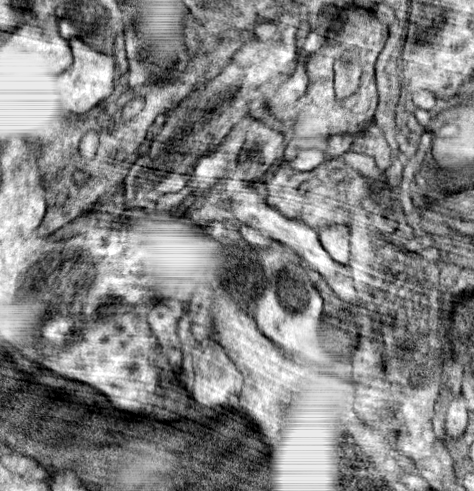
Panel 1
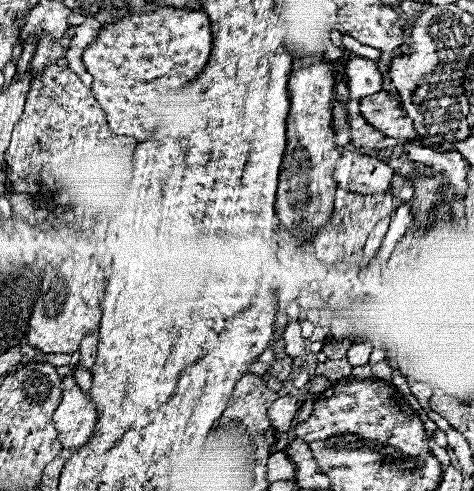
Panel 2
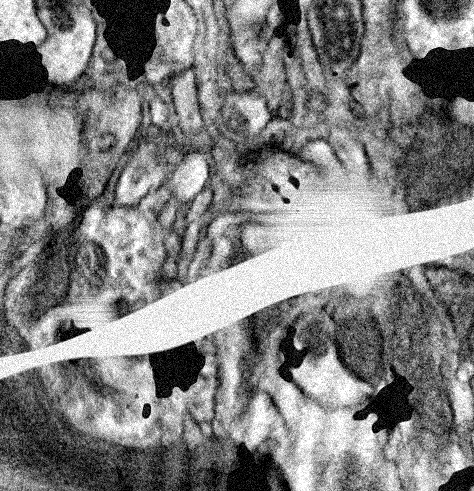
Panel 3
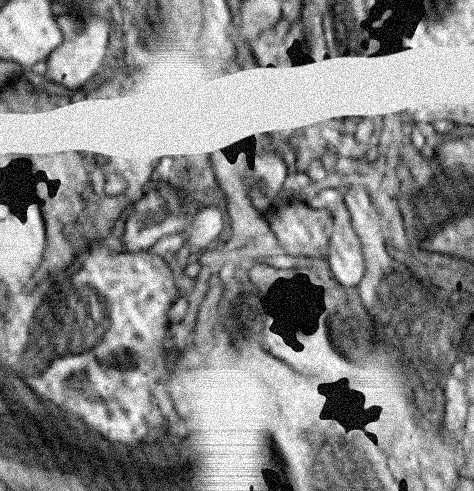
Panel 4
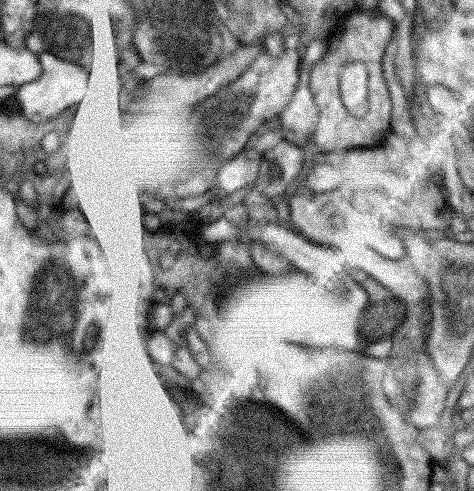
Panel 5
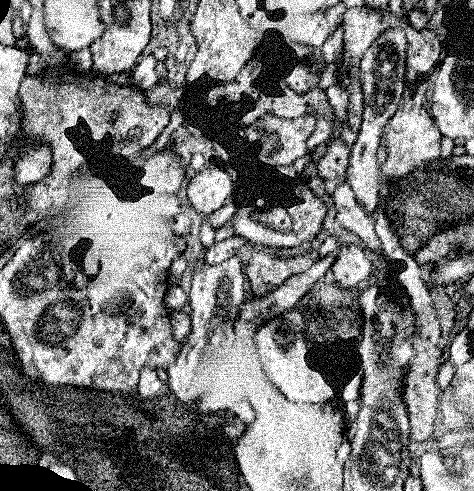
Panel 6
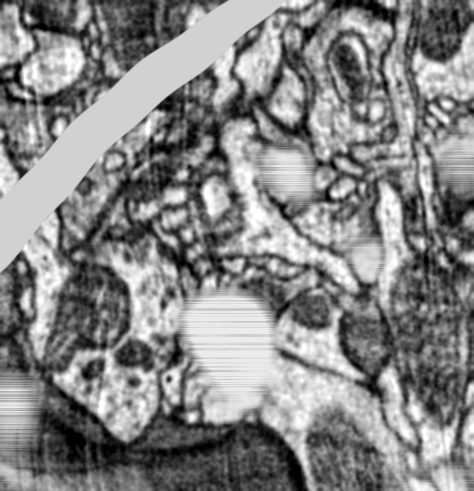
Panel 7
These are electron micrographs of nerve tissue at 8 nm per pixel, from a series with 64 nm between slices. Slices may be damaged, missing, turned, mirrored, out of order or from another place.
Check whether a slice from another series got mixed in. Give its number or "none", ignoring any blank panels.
2

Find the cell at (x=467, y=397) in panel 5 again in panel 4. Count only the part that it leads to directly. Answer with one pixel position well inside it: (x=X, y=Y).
(x=456, y=400)

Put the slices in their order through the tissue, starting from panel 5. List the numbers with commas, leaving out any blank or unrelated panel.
5, 1, 7, 4, 3, 6

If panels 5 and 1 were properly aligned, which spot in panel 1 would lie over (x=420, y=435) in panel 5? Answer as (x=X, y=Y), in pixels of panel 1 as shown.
(x=417, y=465)

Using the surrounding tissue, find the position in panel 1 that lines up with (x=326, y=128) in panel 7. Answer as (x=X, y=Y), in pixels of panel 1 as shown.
(x=313, y=111)

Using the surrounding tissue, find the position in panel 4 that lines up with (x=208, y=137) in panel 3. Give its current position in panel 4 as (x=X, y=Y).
(x=222, y=194)

